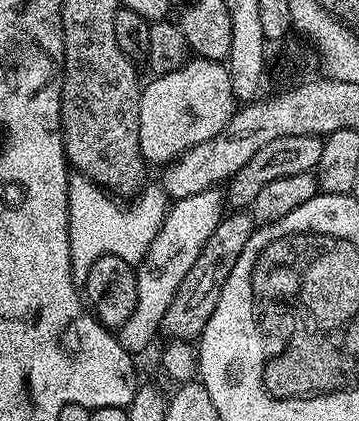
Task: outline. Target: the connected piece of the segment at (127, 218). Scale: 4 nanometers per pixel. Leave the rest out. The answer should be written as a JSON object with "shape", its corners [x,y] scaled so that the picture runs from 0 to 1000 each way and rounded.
{"shape":[[[234,420],[223,432],[223,489],[214,499],[189,499],[189,568],[203,675],[214,684],[231,682],[251,646],[251,627],[262,627],[273,608],[298,603],[340,608],[340,618],[387,627],[401,615],[401,601],[412,596],[429,561],[440,561],[457,518],[468,508],[471,487],[474,473],[446,437],[404,439],[373,477],[337,485],[320,468],[281,451],[267,435]]]}

